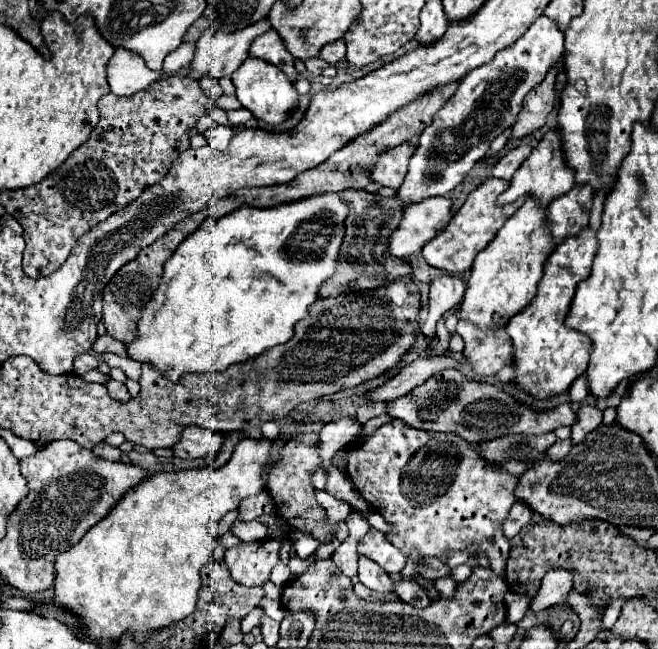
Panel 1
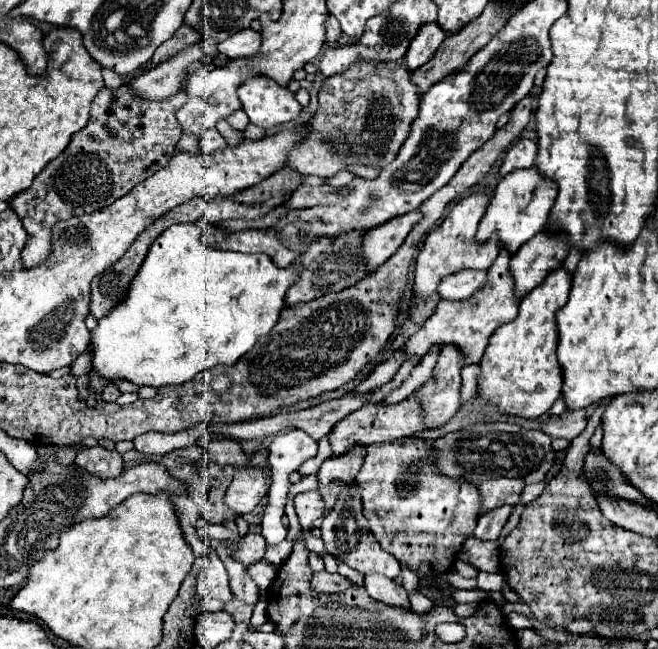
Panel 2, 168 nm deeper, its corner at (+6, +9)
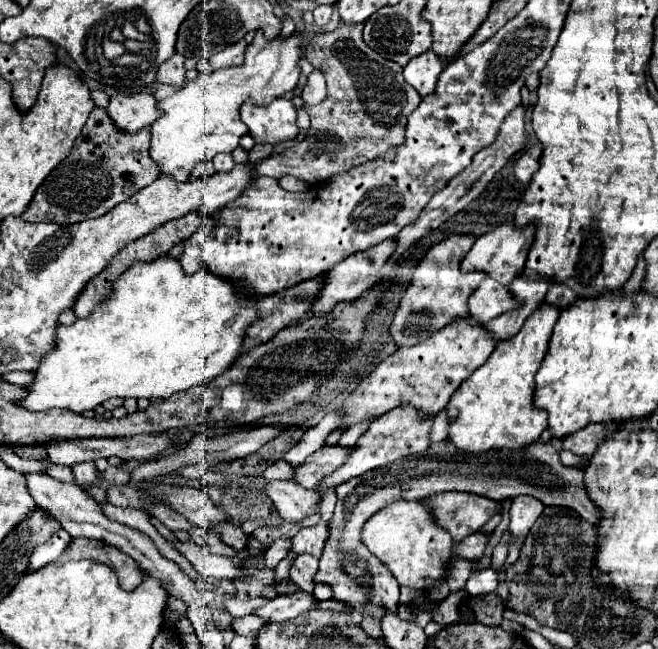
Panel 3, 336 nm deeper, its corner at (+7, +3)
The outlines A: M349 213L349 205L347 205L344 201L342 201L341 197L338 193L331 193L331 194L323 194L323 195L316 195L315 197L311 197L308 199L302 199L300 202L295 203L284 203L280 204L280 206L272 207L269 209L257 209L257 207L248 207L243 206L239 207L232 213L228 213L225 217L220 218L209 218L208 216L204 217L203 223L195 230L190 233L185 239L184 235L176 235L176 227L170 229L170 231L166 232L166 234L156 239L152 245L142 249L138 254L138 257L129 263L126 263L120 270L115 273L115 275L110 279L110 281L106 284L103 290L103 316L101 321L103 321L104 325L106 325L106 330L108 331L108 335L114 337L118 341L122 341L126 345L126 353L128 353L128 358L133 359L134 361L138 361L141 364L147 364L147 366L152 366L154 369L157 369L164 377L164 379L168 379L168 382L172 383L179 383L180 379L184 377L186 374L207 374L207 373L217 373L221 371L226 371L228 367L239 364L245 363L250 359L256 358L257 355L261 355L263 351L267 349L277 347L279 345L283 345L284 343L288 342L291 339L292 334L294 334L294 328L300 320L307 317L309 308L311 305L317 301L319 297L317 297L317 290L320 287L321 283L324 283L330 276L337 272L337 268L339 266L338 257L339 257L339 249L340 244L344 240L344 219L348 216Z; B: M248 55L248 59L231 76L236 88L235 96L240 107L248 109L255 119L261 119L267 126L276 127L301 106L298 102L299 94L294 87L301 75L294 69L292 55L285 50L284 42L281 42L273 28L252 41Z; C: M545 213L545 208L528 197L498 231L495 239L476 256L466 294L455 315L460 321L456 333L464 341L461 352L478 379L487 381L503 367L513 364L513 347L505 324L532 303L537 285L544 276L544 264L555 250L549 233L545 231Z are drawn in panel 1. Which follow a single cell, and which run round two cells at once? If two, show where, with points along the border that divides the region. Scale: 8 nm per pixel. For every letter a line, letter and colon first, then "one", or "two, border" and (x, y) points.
A: two, border (183, 238), (163, 263), (159, 283), (143, 304), (135, 323), (134, 335), (124, 343)
B: two, border (249, 56), (256, 56), (277, 66), (293, 84)
C: two, border (460, 321), (470, 322), (478, 329), (494, 329), (502, 325), (504, 326)

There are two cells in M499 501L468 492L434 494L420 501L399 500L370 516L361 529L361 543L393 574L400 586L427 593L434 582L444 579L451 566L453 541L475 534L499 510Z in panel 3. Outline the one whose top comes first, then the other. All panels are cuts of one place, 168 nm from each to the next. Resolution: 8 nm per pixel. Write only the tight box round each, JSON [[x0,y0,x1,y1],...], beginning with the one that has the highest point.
[[420,492,499,541],[361,500,453,593]]

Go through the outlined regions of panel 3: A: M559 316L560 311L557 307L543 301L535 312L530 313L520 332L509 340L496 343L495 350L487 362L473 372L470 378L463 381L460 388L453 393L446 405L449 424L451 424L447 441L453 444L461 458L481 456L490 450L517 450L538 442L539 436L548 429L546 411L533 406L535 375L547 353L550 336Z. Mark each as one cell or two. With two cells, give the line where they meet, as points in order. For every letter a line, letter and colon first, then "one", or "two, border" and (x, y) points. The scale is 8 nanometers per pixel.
A: one

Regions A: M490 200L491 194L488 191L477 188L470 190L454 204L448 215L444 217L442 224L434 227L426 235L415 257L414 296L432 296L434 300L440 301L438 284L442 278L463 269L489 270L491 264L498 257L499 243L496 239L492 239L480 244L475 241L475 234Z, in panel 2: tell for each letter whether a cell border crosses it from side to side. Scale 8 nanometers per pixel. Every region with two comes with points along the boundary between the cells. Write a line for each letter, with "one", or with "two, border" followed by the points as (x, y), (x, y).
A: one

